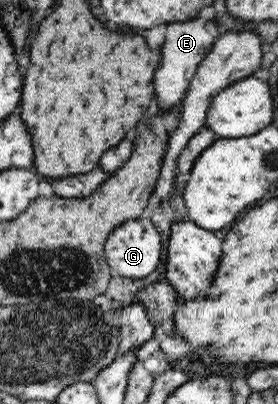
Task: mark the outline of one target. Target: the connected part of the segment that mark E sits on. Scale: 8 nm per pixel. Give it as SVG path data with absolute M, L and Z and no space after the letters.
M215 17L211 20L200 18L194 21L184 21L184 23L172 22L167 25L166 39L161 47L161 60L154 73L155 97L157 97L157 106L161 107L162 111L164 107L178 107L183 102L185 92L191 79L195 77L200 62L204 61L220 35L218 26L219 20Z

